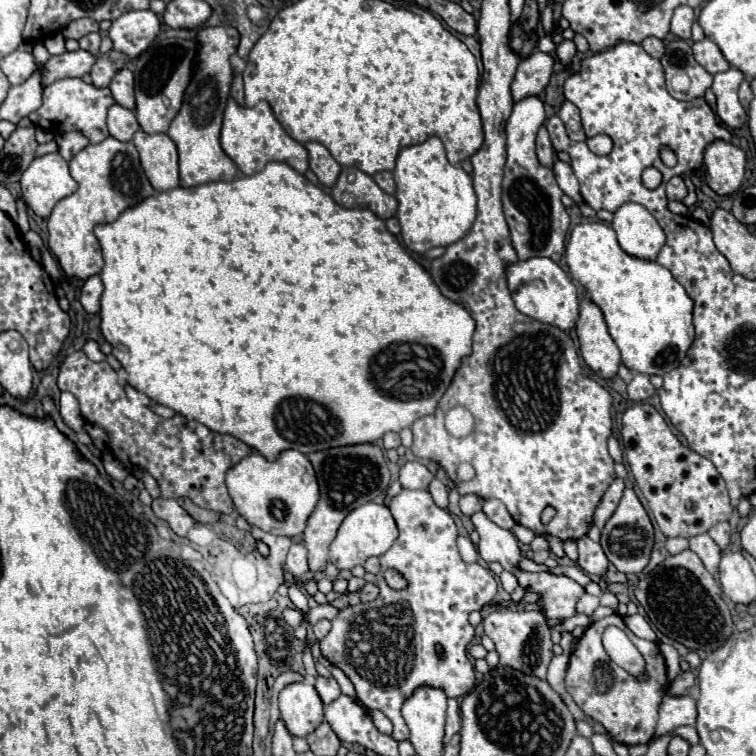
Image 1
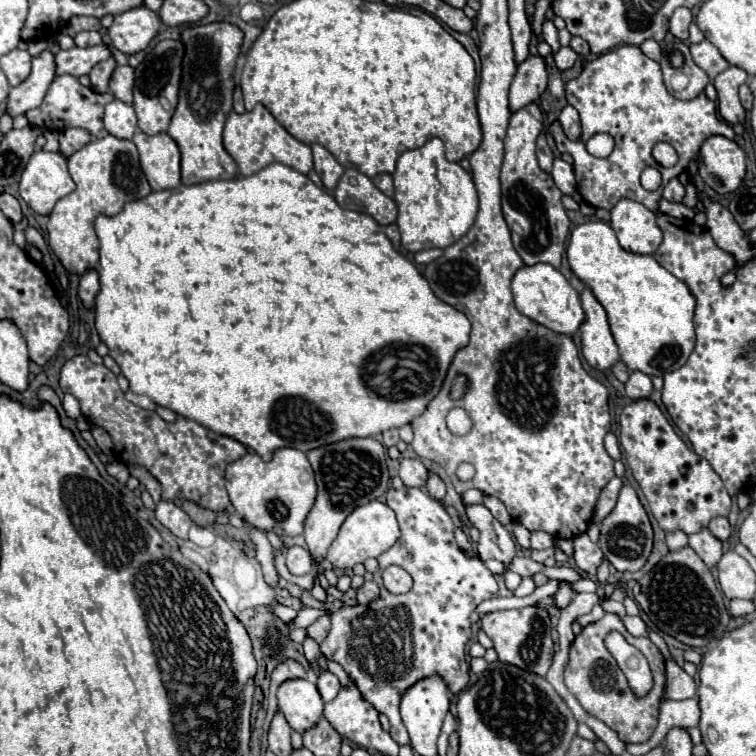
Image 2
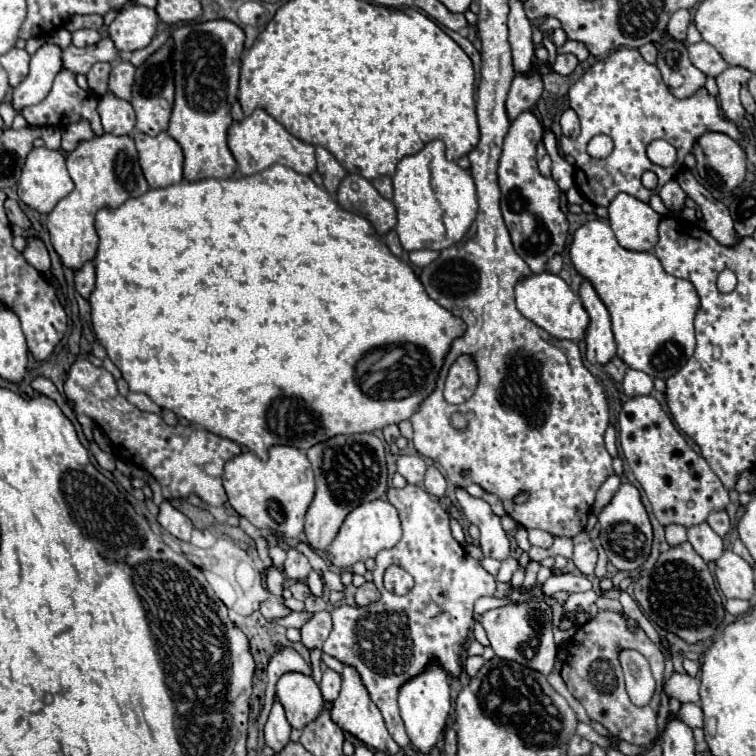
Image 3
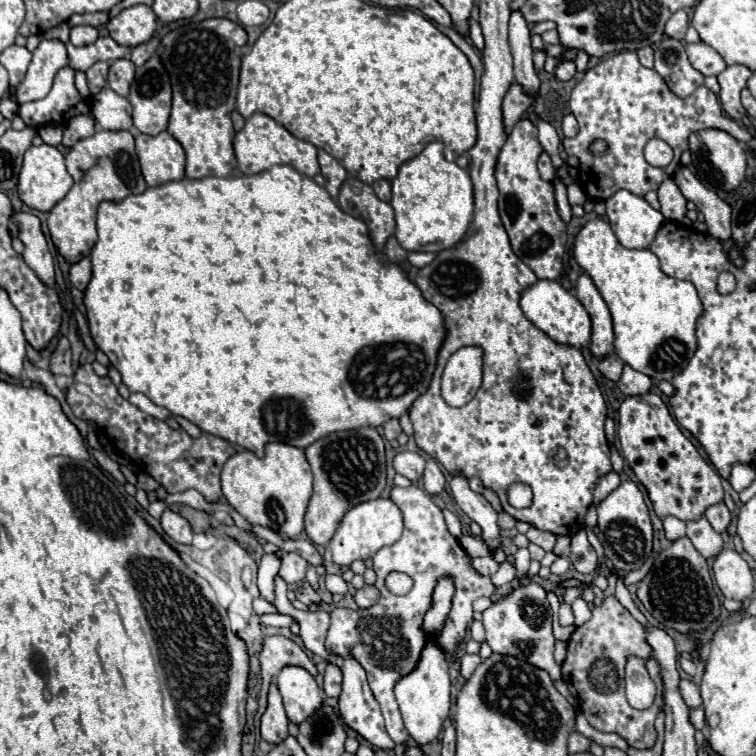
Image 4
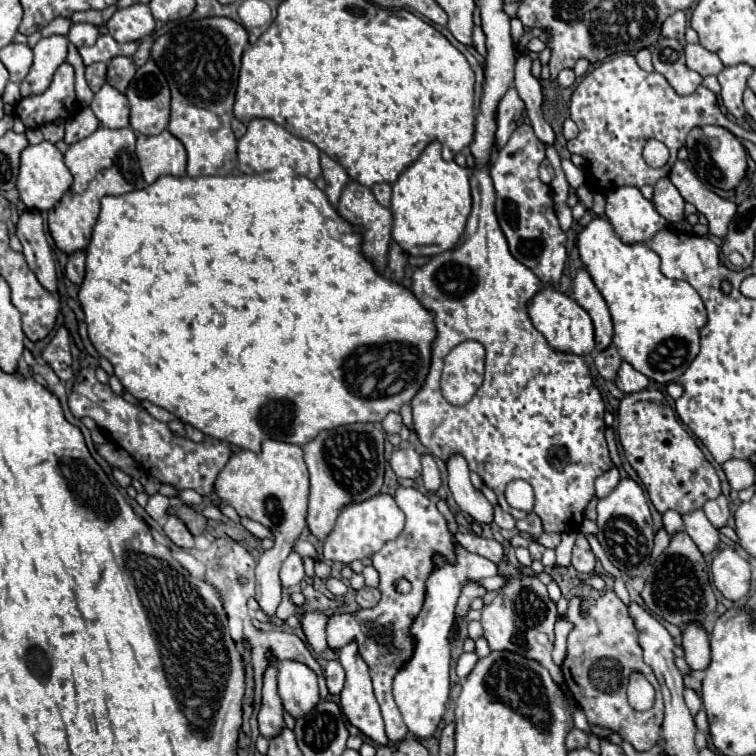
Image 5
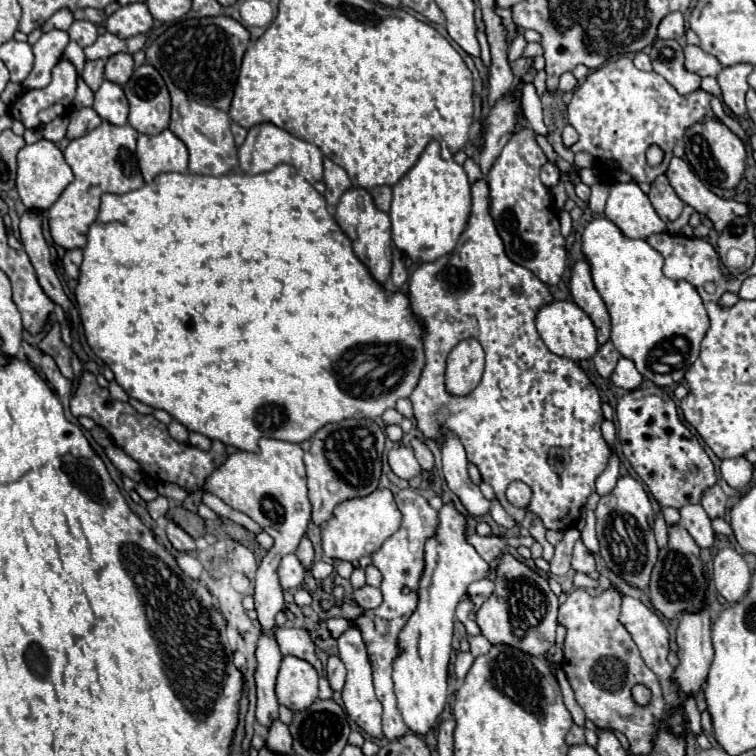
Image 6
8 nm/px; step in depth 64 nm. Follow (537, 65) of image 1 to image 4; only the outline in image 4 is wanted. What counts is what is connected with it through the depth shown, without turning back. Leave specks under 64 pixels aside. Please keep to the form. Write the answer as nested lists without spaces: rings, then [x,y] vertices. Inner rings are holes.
[[[512,84],[510,86],[510,90],[506,92],[504,102],[502,102],[502,116],[504,116],[504,132],[506,134],[516,126],[516,122],[522,118],[522,114],[532,104],[534,104],[532,98],[526,96],[518,84]]]

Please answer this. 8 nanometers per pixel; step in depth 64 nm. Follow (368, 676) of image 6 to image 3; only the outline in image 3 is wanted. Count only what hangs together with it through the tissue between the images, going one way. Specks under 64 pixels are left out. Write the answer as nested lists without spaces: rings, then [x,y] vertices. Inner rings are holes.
[[[344,666],[344,672],[342,672],[342,690],[340,690],[340,696],[334,700],[332,720],[342,730],[348,730],[356,738],[360,738],[372,750],[380,750],[380,752],[386,752],[386,754],[396,754],[398,748],[400,748],[390,738],[390,734],[388,734],[388,730],[384,726],[384,718],[380,716],[380,710],[376,708],[376,704],[372,704],[372,698],[368,696],[368,690],[364,688],[364,684],[360,680],[360,674],[352,666]]]

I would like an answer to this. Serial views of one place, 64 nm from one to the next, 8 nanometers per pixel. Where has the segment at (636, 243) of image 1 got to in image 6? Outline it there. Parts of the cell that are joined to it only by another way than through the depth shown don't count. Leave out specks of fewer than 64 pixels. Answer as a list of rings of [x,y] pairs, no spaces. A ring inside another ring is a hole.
[[[636,182],[612,186],[606,202],[606,218],[610,218],[628,238],[648,238],[666,230],[666,224],[658,218],[648,196]]]

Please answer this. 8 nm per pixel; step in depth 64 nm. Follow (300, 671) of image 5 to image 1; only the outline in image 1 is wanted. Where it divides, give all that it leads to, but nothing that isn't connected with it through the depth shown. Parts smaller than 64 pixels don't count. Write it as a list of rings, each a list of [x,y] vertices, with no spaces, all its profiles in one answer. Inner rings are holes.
[[[306,682],[288,684],[280,692],[280,714],[294,736],[308,736],[324,720],[322,700],[314,686]]]

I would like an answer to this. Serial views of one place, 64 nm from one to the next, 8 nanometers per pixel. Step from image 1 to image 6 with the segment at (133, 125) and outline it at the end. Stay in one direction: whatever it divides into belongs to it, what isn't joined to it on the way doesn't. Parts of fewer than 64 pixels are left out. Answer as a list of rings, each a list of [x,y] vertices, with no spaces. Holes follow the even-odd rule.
[[[104,80],[100,90],[96,92],[92,108],[98,112],[102,120],[108,120],[116,126],[126,124],[128,118],[128,100],[120,88],[120,84],[114,84],[110,80]]]

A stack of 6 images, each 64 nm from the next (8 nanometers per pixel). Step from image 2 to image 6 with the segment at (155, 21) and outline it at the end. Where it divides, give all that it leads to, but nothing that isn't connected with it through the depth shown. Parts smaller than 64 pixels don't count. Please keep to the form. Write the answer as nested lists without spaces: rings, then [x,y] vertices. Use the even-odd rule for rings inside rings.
[[[142,2],[120,6],[108,20],[106,30],[110,34],[116,34],[120,38],[130,38],[136,34],[146,34],[152,28],[152,14],[148,12],[148,6]]]

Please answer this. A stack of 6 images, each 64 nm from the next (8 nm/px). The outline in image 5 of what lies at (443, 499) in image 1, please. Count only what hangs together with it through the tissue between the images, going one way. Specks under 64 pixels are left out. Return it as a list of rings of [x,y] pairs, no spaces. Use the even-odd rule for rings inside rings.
[[[422,454],[422,480],[424,480],[424,486],[426,490],[434,492],[440,488],[442,480],[440,480],[440,472],[438,472],[438,466],[434,462],[434,456],[432,454]]]

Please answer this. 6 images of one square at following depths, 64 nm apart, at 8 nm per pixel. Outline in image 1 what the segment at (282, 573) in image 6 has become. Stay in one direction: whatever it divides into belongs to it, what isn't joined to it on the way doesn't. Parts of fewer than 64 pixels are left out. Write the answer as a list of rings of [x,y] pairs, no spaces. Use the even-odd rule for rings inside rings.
[[[292,544],[292,548],[288,550],[288,556],[286,556],[286,568],[288,568],[294,576],[302,576],[302,574],[310,572],[304,544]]]

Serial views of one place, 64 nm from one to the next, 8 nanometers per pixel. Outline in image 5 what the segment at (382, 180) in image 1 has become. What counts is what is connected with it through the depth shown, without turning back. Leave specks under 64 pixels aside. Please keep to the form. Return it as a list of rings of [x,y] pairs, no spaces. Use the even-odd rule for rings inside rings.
[[[374,184],[372,186],[372,194],[376,196],[376,200],[382,204],[382,206],[390,206],[390,196],[392,196],[392,186],[390,184]]]

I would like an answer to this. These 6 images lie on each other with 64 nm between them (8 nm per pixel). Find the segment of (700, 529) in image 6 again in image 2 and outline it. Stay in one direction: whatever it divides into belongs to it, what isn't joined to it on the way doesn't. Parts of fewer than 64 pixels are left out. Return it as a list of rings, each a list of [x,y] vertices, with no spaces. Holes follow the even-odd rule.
[[[702,528],[700,532],[690,534],[690,546],[710,568],[716,566],[722,556],[722,542],[716,536],[712,536],[712,532],[708,528]]]

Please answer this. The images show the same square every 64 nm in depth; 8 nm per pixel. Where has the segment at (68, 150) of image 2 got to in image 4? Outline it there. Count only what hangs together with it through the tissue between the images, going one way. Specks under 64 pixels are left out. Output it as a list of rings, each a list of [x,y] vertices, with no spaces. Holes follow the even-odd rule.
[[[90,114],[74,116],[74,118],[64,126],[64,140],[62,140],[62,144],[70,148],[70,146],[74,146],[78,140],[92,136],[94,132],[96,132],[96,120],[94,120],[94,116],[90,116]]]

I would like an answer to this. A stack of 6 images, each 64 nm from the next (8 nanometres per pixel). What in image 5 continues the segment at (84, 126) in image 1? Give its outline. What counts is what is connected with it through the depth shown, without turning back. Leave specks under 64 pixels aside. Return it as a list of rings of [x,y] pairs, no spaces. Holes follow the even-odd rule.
[[[64,62],[64,64],[58,66],[50,88],[48,88],[46,92],[42,92],[42,94],[22,98],[22,100],[14,106],[14,116],[20,118],[26,128],[38,128],[38,126],[42,126],[42,124],[46,124],[46,122],[66,118],[66,116],[74,110],[74,102],[76,102],[76,94],[74,94],[74,68],[72,68],[68,62]]]

